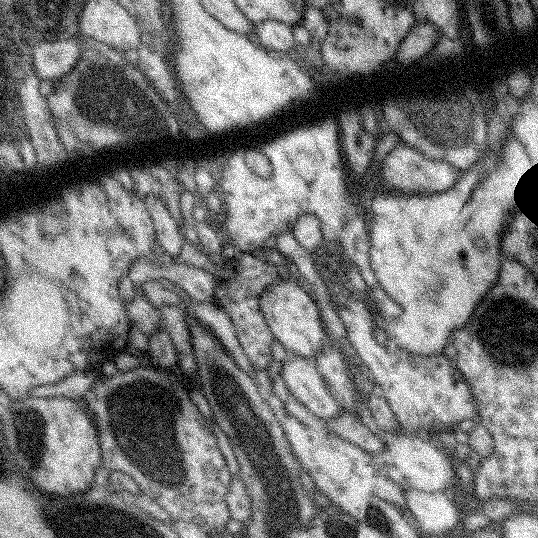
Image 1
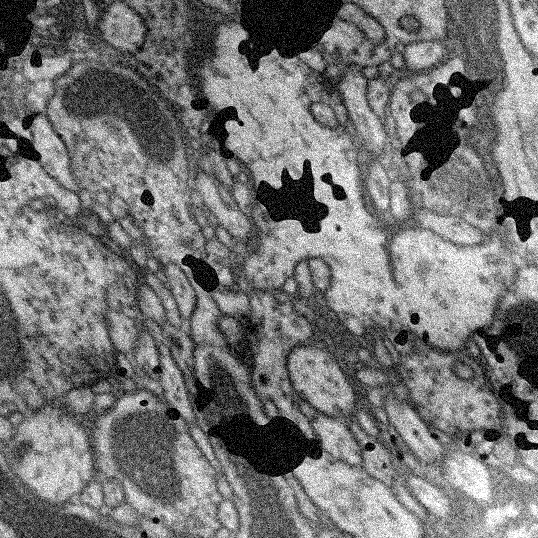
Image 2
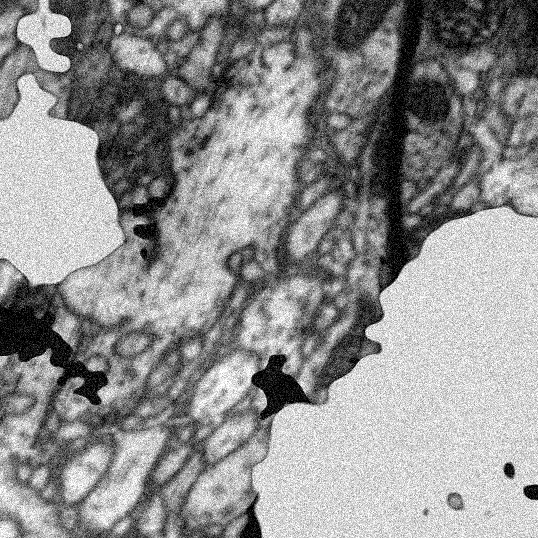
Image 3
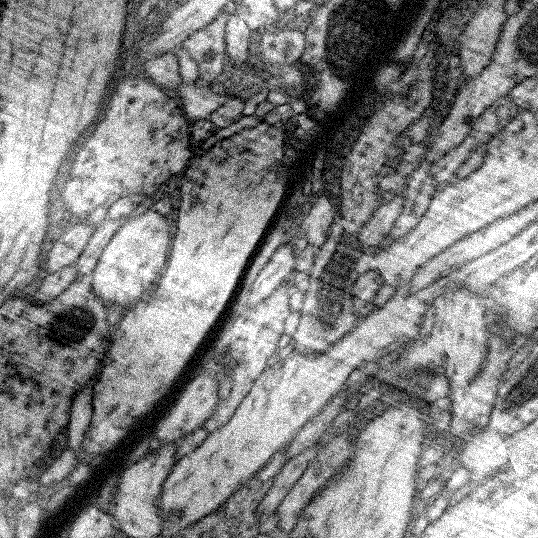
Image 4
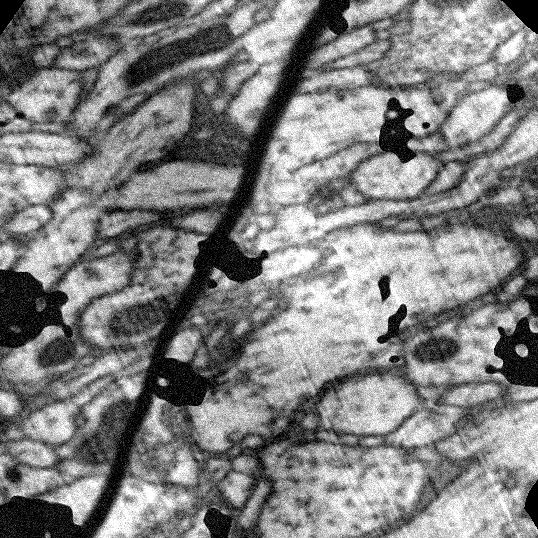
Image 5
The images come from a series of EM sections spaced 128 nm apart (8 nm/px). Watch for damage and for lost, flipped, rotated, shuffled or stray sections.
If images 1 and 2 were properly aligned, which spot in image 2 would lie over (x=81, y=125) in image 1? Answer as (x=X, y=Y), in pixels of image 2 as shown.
(x=75, y=117)

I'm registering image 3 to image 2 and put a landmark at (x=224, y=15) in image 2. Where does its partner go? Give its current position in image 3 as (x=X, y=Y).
(x=326, y=9)

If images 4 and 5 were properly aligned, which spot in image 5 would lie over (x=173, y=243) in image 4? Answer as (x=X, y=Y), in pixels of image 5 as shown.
(x=333, y=382)

